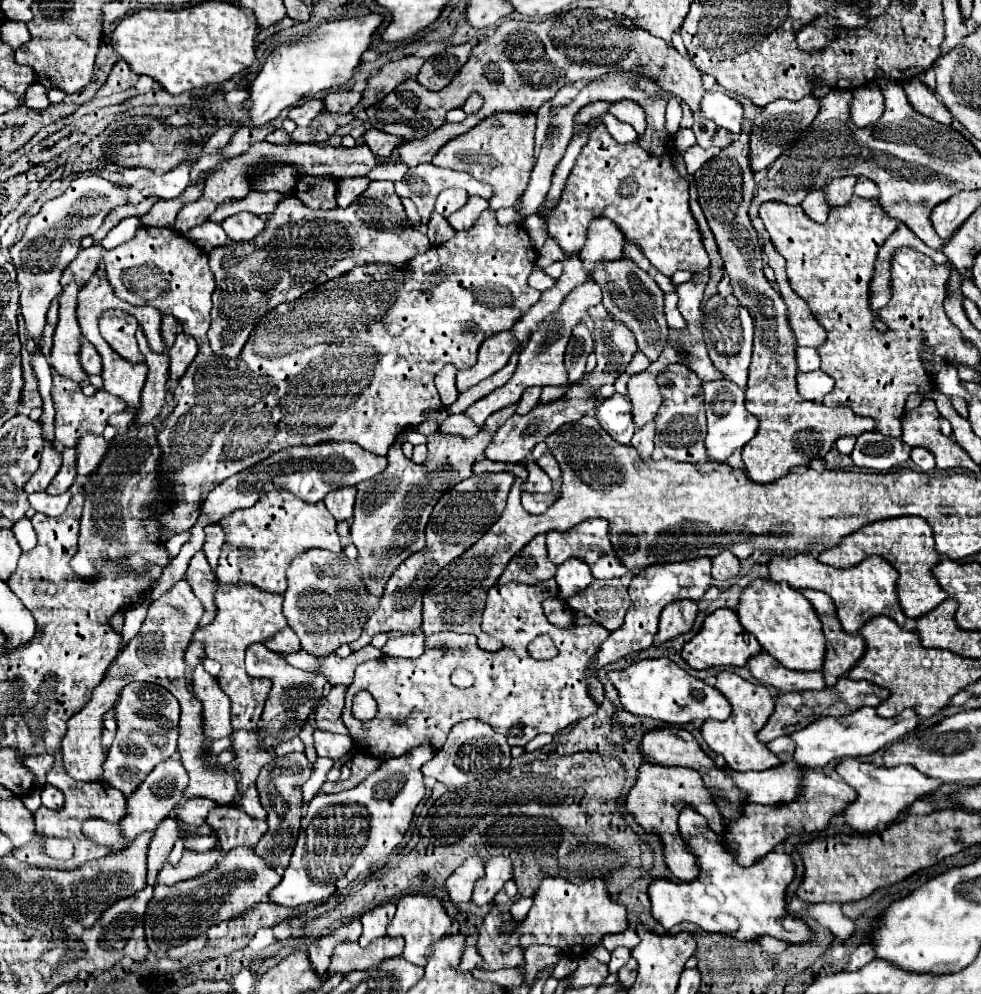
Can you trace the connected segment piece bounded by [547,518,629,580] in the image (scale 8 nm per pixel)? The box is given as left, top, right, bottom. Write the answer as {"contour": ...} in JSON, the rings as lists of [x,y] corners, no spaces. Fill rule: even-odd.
{"contour":[[[603,518],[585,520],[585,522],[577,524],[571,530],[565,530],[565,532],[557,532],[557,530],[547,532],[547,552],[549,552],[549,560],[555,566],[563,564],[569,558],[583,560],[585,564],[589,564],[593,576],[599,578],[599,580],[601,578],[621,578],[621,576],[629,574],[629,570],[621,564],[617,552],[611,546],[611,540],[609,540],[609,522],[603,520]]]}

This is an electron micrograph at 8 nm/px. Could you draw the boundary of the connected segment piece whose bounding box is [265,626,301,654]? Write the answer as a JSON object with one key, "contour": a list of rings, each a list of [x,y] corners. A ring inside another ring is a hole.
{"contour":[[[287,626],[287,630],[283,630],[283,634],[277,634],[275,638],[271,638],[271,642],[265,642],[265,646],[269,646],[275,652],[285,652],[285,654],[301,650],[299,638],[293,634],[293,630],[289,626]]]}

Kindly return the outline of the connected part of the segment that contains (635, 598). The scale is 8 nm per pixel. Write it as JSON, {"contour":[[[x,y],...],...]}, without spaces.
{"contour":[[[695,558],[695,560],[685,560],[685,562],[673,562],[673,564],[655,564],[647,566],[643,572],[635,574],[631,584],[629,584],[629,596],[631,596],[631,606],[625,616],[625,624],[611,632],[609,638],[599,646],[597,656],[593,658],[593,664],[587,668],[587,688],[589,696],[593,698],[595,704],[601,704],[605,700],[605,690],[603,684],[599,682],[597,672],[605,668],[607,664],[613,664],[631,652],[641,652],[653,644],[657,622],[659,622],[659,612],[675,600],[693,600],[701,602],[703,594],[709,590],[713,584],[711,578],[711,560],[709,558]]]}

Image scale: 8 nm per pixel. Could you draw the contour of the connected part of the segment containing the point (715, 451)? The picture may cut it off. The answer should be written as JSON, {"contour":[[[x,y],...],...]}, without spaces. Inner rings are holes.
{"contour":[[[719,380],[719,382],[703,382],[705,392],[705,412],[707,412],[707,436],[705,436],[705,448],[707,458],[715,462],[725,462],[733,450],[743,448],[755,434],[759,420],[745,410],[745,392],[735,386],[731,380]]]}

